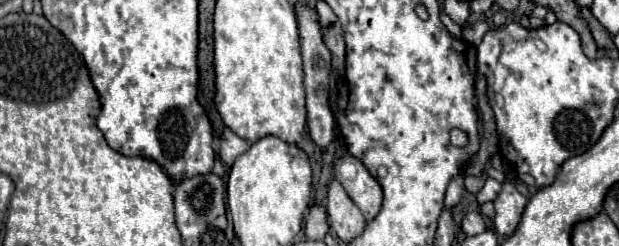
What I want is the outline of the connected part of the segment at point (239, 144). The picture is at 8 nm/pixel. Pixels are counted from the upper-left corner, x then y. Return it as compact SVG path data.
M224 130L222 138L220 138L220 160L226 164L226 166L232 166L232 162L244 154L244 150L248 150L248 142L240 136L236 136L232 130Z

